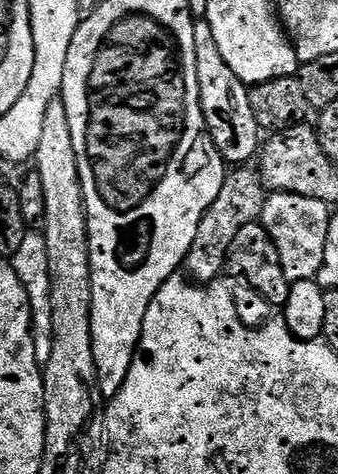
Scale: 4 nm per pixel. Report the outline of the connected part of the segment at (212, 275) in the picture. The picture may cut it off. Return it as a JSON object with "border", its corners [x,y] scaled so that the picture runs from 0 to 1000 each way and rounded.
{"border":[[[695,354],[675,365],[666,388],[654,388],[654,407],[642,411],[642,422],[630,422],[583,481],[571,523],[559,523],[553,534],[547,570],[568,578],[562,584],[580,597],[633,595],[663,576],[689,504],[701,500],[701,489],[713,489],[713,481],[725,481],[725,473],[749,473],[775,462],[793,407],[793,395],[763,357]]]}

